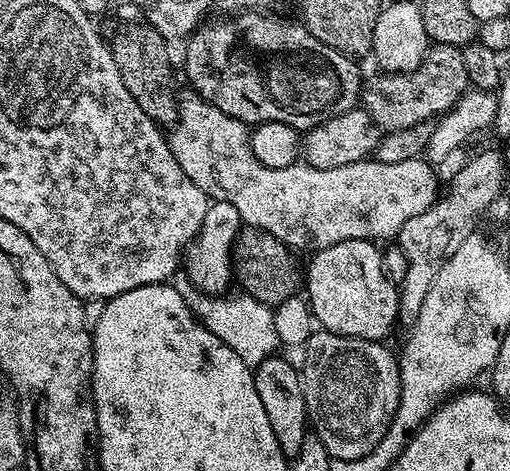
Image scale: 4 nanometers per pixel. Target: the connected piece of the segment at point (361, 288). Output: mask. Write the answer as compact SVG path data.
M350 238L341 244L333 244L324 250L314 251L310 255L311 263L305 266L305 299L314 315L314 321L322 329L349 336L350 338L364 338L370 342L387 340L399 317L399 291L396 283L387 279L383 270L383 255L380 247L374 241L366 238Z

